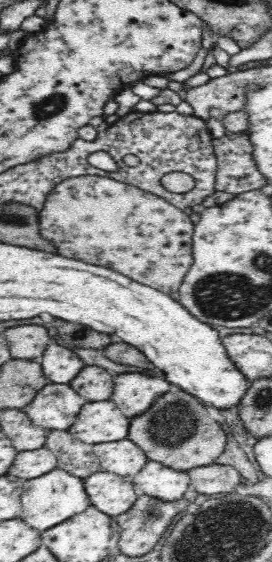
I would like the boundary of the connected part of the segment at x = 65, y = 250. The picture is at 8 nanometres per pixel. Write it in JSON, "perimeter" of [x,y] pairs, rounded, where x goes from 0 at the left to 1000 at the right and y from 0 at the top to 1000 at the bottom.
{"perimeter":[[[309,311],[228,319],[165,352],[162,370],[143,377],[143,411],[143,418],[210,445],[213,454],[401,477],[515,505],[614,521],[651,536],[662,505],[713,466],[713,395],[699,391],[699,383],[588,349],[397,313]]]}

